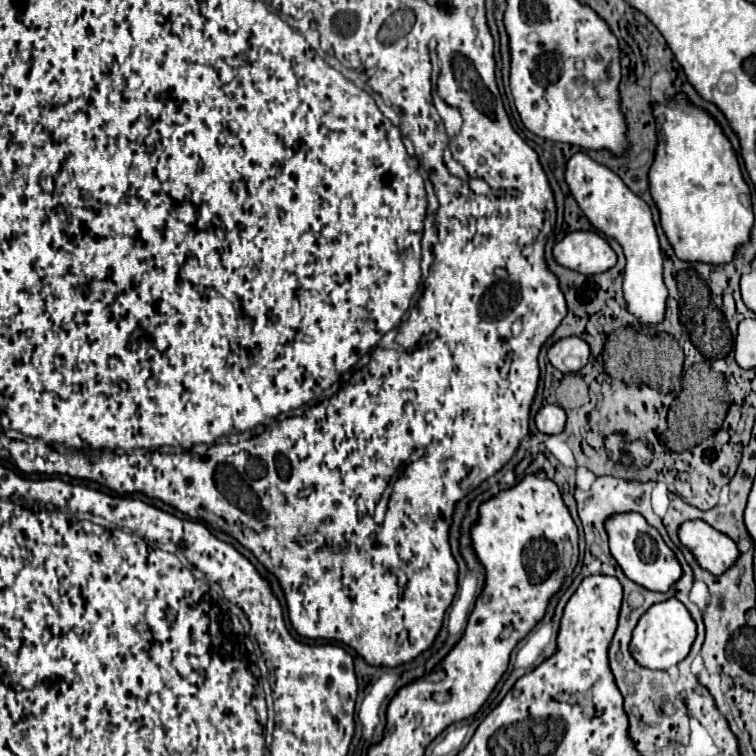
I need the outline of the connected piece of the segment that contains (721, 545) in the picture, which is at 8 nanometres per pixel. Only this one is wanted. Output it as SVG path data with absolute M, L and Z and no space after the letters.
M704 520L684 522L678 534L682 544L694 554L698 564L716 576L724 574L738 560L740 550L736 542Z

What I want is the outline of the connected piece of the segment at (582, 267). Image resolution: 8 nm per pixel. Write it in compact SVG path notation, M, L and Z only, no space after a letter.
M572 232L552 252L562 266L586 276L602 274L616 266L616 252L596 232Z

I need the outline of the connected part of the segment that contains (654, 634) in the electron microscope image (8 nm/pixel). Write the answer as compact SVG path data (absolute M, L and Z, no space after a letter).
M670 598L666 602L654 604L638 622L632 642L630 642L630 652L636 658L638 664L642 664L644 668L656 668L656 670L668 670L672 666L676 666L678 662L682 662L692 644L696 640L696 622L690 616L690 612L686 610L686 606L676 600Z

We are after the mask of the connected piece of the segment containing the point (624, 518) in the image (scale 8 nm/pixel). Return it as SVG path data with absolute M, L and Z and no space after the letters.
M616 514L606 522L606 530L610 538L610 552L630 580L652 592L668 592L670 586L680 580L682 566L676 560L674 552L666 546L660 532L652 528L640 514Z

